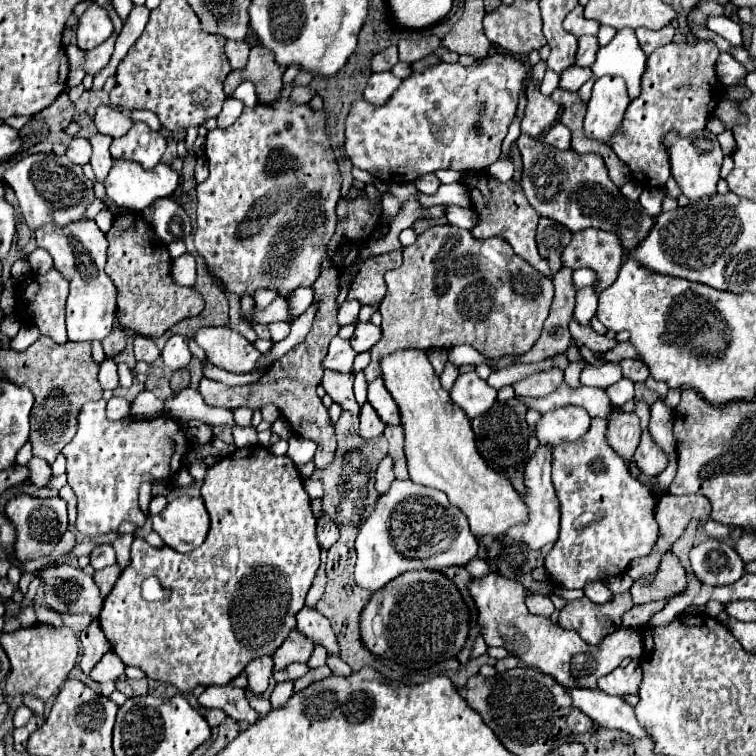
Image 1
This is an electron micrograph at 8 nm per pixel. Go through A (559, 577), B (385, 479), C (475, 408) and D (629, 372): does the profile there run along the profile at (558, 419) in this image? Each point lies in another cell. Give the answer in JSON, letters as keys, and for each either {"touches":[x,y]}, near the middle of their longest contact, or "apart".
{"A":{"touches":[576,440]},"B":"apart","C":"apart","D":"apart"}

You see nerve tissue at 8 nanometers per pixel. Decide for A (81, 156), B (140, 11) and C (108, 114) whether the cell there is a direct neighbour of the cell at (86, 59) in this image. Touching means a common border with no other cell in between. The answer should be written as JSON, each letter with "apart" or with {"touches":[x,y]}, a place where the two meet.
{"A":"apart","B":{"touches":[111,55]},"C":"apart"}

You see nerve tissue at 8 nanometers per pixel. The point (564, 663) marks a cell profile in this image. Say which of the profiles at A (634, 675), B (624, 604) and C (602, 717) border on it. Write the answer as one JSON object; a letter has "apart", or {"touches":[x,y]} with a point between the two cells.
{"A":{"touches":[605,674]},"B":{"touches":[585,640]},"C":{"touches":[581,688]}}

